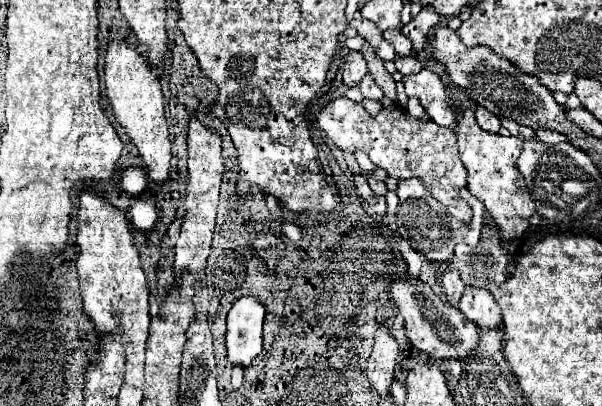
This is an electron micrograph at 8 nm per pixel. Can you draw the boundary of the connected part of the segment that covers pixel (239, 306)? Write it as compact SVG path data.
M245 296L233 302L227 314L227 360L233 366L251 366L253 358L261 352L265 308L253 298Z

